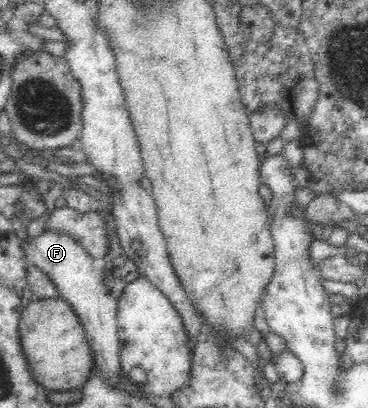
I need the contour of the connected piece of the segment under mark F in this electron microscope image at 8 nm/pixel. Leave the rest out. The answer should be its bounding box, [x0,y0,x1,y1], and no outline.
[19,226,122,388]

